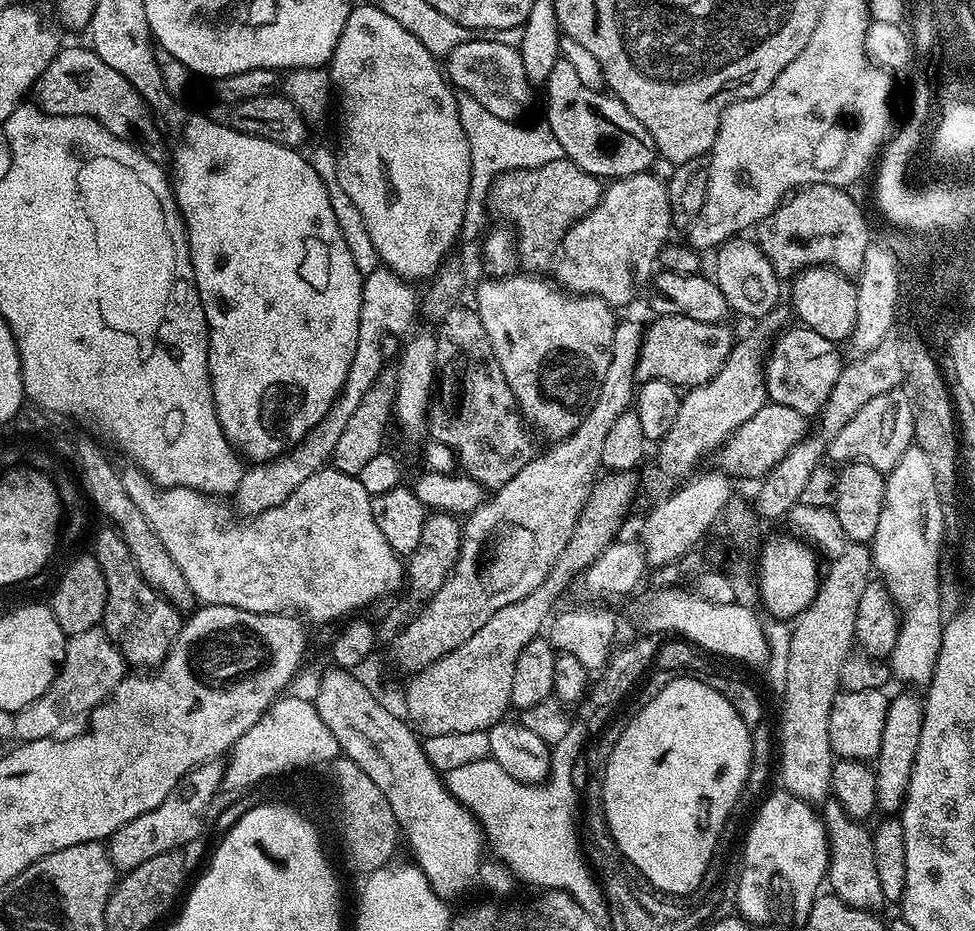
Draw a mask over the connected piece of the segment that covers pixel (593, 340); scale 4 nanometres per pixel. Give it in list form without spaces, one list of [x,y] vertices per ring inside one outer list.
[[[515,274],[500,279],[481,279],[481,284],[476,288],[474,307],[476,313],[482,318],[482,326],[486,326],[488,341],[498,358],[498,366],[502,366],[502,374],[506,374],[506,382],[510,382],[510,390],[514,394],[516,405],[520,407],[521,416],[533,429],[536,427],[542,435],[549,436],[549,441],[555,442],[564,440],[574,430],[578,430],[578,426],[588,416],[588,411],[592,409],[594,402],[598,399],[598,390],[602,386],[602,378],[606,378],[606,366],[610,366],[610,346],[614,338],[618,316],[612,305],[607,304],[602,298],[569,294],[567,291],[557,287],[555,283],[549,282],[547,284],[546,281],[539,280],[540,278],[536,274]]]

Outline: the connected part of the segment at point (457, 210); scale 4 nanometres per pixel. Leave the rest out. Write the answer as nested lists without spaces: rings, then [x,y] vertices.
[[[365,2],[365,4],[357,3],[355,6],[348,11],[348,17],[346,18],[346,26],[342,26],[342,34],[338,38],[338,46],[334,46],[332,51],[332,59],[330,61],[330,75],[332,77],[332,83],[334,85],[335,91],[338,93],[338,104],[340,100],[340,149],[335,149],[336,164],[337,164],[337,180],[340,186],[346,190],[347,197],[350,198],[352,202],[357,206],[358,210],[361,211],[362,219],[366,224],[366,231],[370,234],[370,240],[374,244],[374,250],[377,251],[377,258],[379,263],[383,267],[389,268],[391,272],[397,272],[403,280],[409,282],[417,282],[416,280],[427,281],[429,278],[432,278],[439,266],[445,260],[445,257],[453,251],[452,243],[457,242],[458,237],[461,235],[460,227],[463,226],[463,216],[464,211],[466,210],[467,204],[467,195],[470,193],[470,182],[471,182],[471,162],[470,162],[470,147],[467,142],[466,132],[462,128],[462,122],[459,120],[459,106],[457,104],[458,96],[454,91],[453,85],[449,83],[446,79],[445,73],[442,71],[441,65],[440,68],[438,65],[437,57],[433,56],[430,50],[426,50],[425,46],[422,46],[422,42],[406,30],[401,23],[396,22],[394,18],[390,18],[389,14],[384,13],[382,10],[378,9],[371,2]]]

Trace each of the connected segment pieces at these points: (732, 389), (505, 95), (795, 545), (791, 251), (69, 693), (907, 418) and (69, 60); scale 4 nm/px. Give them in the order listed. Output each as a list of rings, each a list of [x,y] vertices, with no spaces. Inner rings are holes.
[[[752,332],[745,340],[737,339],[732,346],[732,352],[726,358],[726,362],[722,366],[722,370],[718,370],[718,374],[714,374],[714,378],[710,378],[704,384],[700,384],[697,388],[689,388],[680,397],[680,405],[678,406],[678,418],[674,422],[674,426],[670,426],[670,434],[666,434],[663,440],[659,441],[658,448],[660,453],[656,456],[656,469],[652,472],[652,477],[648,480],[648,488],[652,492],[656,492],[659,488],[664,488],[667,484],[671,486],[679,485],[681,482],[687,481],[693,475],[696,463],[703,458],[707,452],[714,453],[721,447],[732,432],[738,430],[740,426],[747,420],[750,420],[758,410],[769,402],[768,387],[764,381],[766,375],[766,357],[770,351],[770,340],[763,336],[760,332]]]
[[[468,40],[455,46],[446,57],[446,76],[457,89],[471,94],[498,119],[519,121],[532,104],[534,86],[526,78],[522,58],[517,49],[496,41]]]
[[[776,536],[773,540],[764,540],[759,548],[760,582],[759,603],[772,618],[795,618],[810,602],[814,602],[816,592],[822,583],[822,564],[818,553],[811,543],[792,536]]]
[[[809,184],[807,188],[789,195],[765,220],[760,221],[755,229],[754,239],[781,277],[791,277],[809,266],[837,268],[845,274],[856,274],[863,269],[865,259],[869,255],[868,220],[864,217],[859,202],[850,193],[851,191],[829,184]]]
[[[99,627],[67,637],[64,660],[46,694],[42,694],[42,698],[30,702],[30,706],[11,717],[12,728],[16,731],[15,739],[41,740],[53,735],[57,731],[55,728],[62,727],[67,720],[72,720],[75,716],[87,717],[93,708],[104,703],[115,692],[125,675],[126,661],[123,654]]]
[[[903,387],[875,396],[864,405],[856,415],[840,430],[830,442],[827,449],[829,459],[833,463],[845,464],[853,460],[866,461],[882,473],[887,473],[898,464],[898,459],[915,441],[915,411],[912,407],[911,395]]]
[[[61,47],[34,85],[35,103],[52,116],[88,116],[97,120],[103,128],[110,130],[110,134],[127,140],[146,154],[146,158],[163,161],[166,136],[152,109],[142,94],[134,90],[132,83],[109,66],[103,55],[100,57],[98,53],[91,52],[96,50],[88,48]]]

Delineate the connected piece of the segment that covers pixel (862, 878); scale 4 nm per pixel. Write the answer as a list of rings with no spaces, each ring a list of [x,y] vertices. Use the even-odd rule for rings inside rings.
[[[834,798],[822,805],[822,819],[828,829],[828,875],[826,884],[831,895],[855,908],[880,910],[886,904],[874,862],[874,842],[867,823],[850,818]]]

